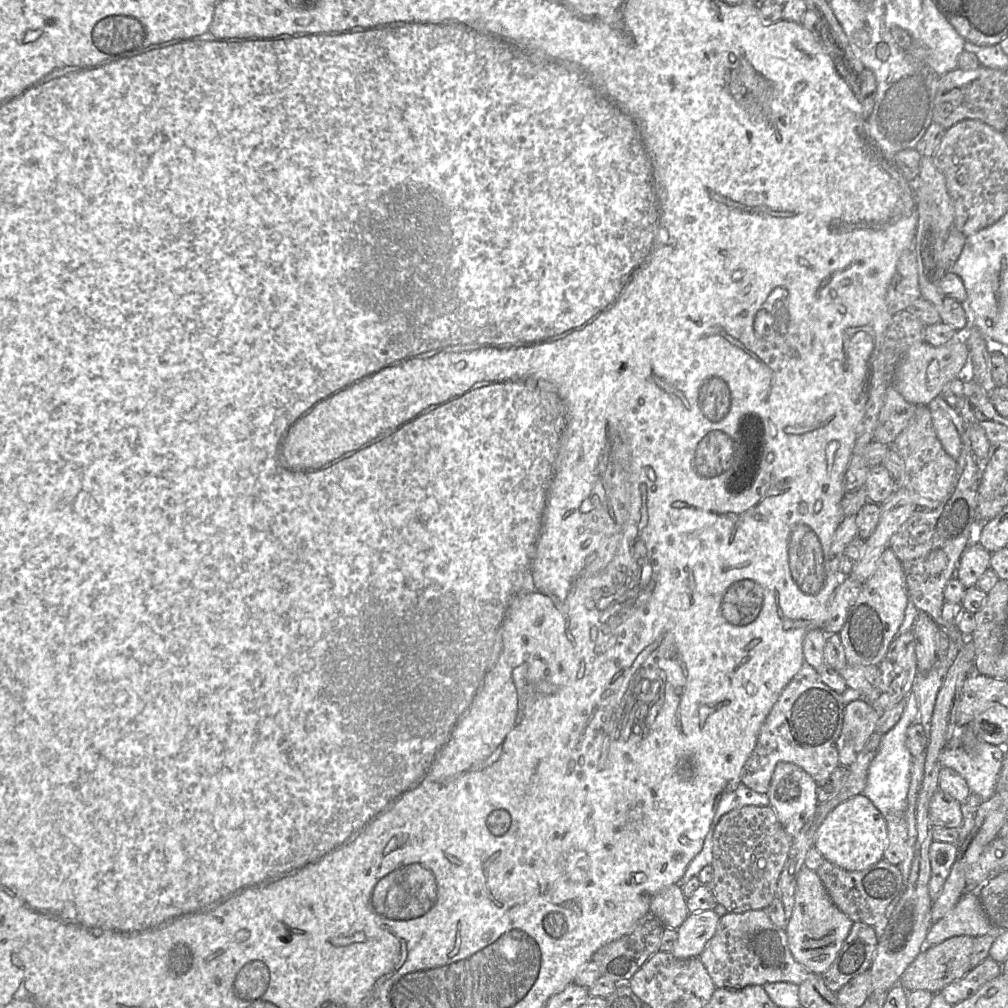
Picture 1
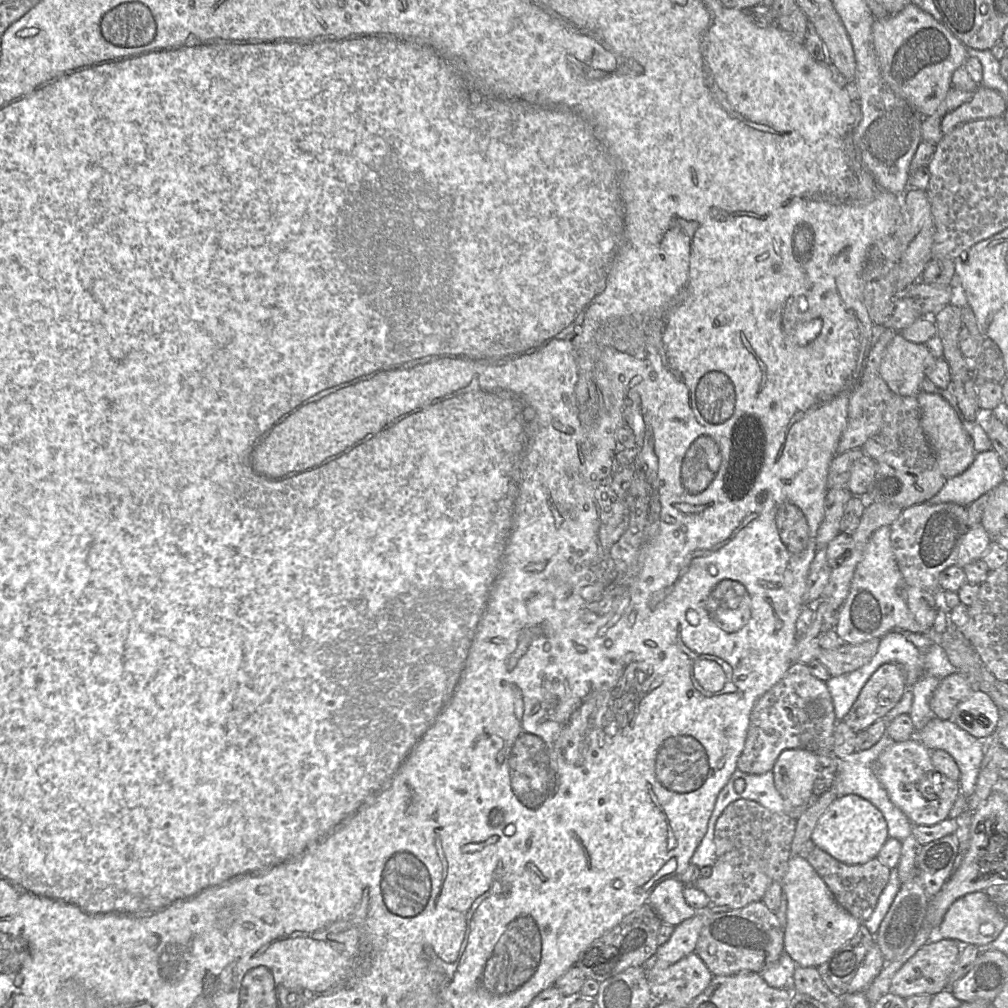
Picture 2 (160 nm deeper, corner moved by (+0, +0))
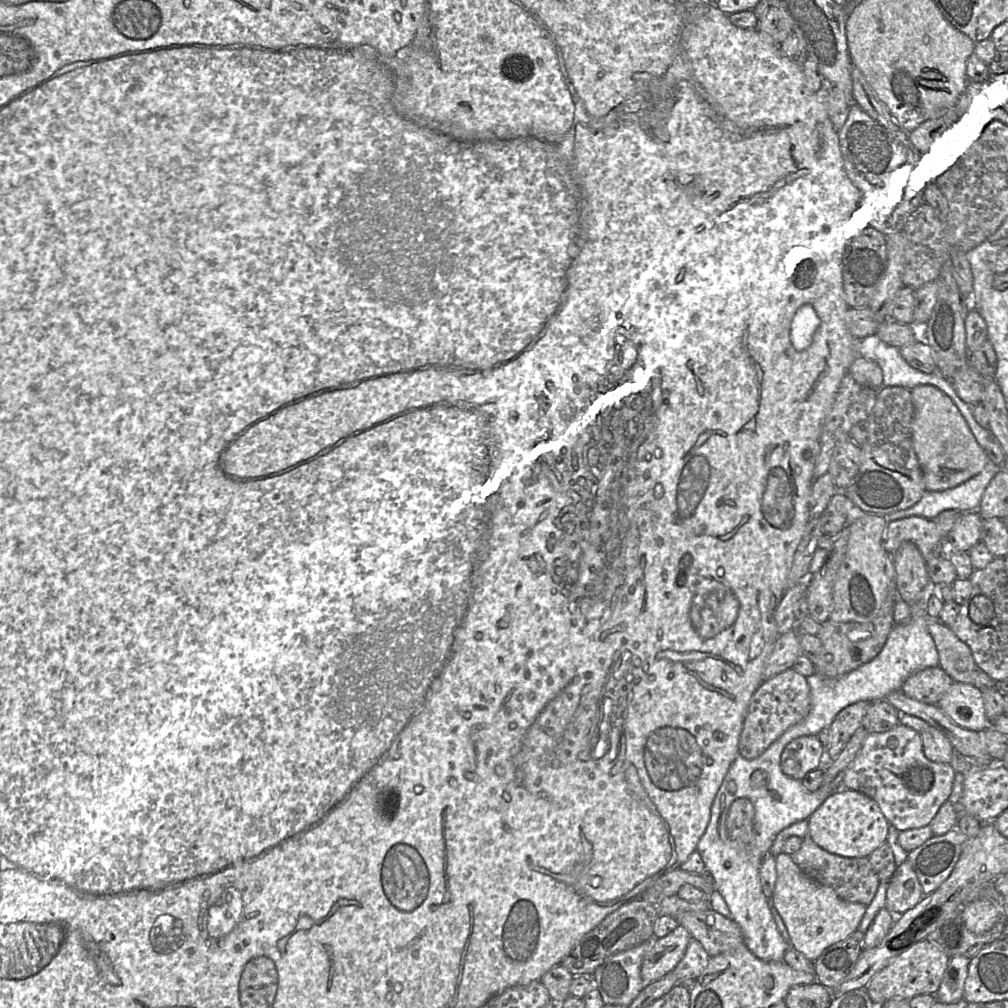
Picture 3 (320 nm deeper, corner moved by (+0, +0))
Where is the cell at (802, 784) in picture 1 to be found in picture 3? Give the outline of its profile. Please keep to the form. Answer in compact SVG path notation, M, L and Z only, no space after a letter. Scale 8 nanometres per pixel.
M815 735L800 736L786 745L781 754L782 772L803 780L807 773L823 766L826 749Z

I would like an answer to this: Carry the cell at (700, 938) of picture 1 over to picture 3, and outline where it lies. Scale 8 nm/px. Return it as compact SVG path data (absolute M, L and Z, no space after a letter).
M678 925L665 937L655 938L655 943L644 956L641 966L644 987L675 969L691 939L690 933L682 925Z

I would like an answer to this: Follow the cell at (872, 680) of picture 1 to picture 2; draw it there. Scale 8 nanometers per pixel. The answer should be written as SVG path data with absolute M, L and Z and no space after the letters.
M880 639L861 644L843 643L835 649L820 649L817 659L826 667L831 676L852 672L866 663L877 652Z

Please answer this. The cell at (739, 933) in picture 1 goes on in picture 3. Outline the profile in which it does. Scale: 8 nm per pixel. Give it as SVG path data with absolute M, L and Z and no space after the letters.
M712 909L681 912L674 918L688 930L692 939L701 943L710 957L729 952L744 943L738 924Z

